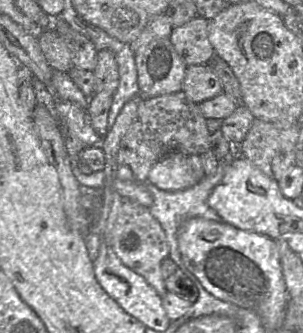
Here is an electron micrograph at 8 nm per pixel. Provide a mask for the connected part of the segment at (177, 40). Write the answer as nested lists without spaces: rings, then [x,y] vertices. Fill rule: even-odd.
[[[196,16],[186,24],[173,28],[169,39],[176,52],[180,55],[187,66],[208,64],[216,55],[215,50],[208,38],[208,25],[209,20],[201,16]]]

